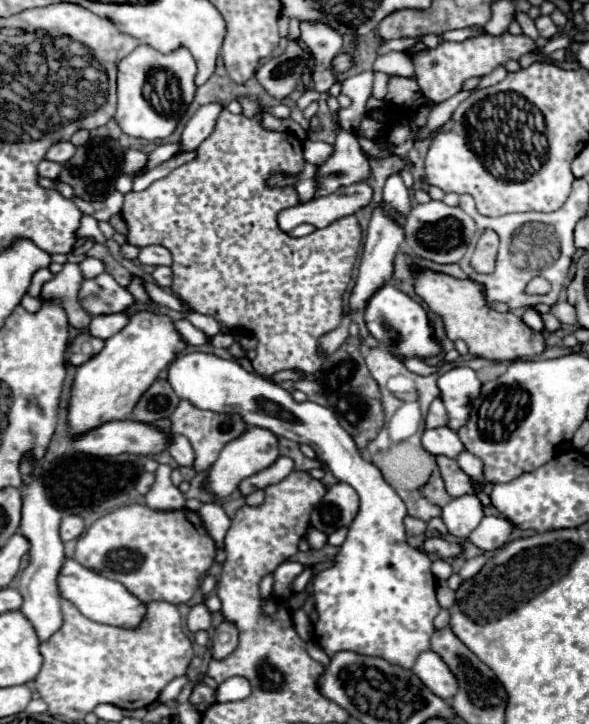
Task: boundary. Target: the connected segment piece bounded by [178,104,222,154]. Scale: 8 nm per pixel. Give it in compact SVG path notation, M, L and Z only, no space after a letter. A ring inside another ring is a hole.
M206 104L206 106L202 106L202 108L188 120L188 124L186 124L184 130L182 130L178 154L196 150L196 148L200 146L200 142L202 142L206 136L212 134L214 124L216 124L220 112L222 112L222 106L220 106L220 104Z

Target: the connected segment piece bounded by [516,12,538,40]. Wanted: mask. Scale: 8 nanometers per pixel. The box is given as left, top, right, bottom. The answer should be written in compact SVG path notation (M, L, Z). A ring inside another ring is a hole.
M520 12L520 14L516 14L516 20L518 20L518 24L520 24L520 28L522 28L522 32L526 36L530 36L532 40L538 38L538 30L536 30L536 26L534 26L534 22L532 22L532 18L528 14Z

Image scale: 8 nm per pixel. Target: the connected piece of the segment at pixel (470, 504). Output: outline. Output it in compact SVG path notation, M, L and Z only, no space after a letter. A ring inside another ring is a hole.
M464 494L452 498L442 508L442 520L448 526L448 532L456 538L468 538L468 534L484 518L484 506L476 494Z

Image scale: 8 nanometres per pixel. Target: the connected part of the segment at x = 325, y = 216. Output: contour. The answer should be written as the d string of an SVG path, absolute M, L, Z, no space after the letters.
M364 182L352 184L350 188L338 188L336 192L314 198L310 202L302 202L292 208L284 208L278 216L280 230L290 232L298 224L312 224L316 228L324 228L338 218L354 214L362 206L366 206L372 198L372 188Z

